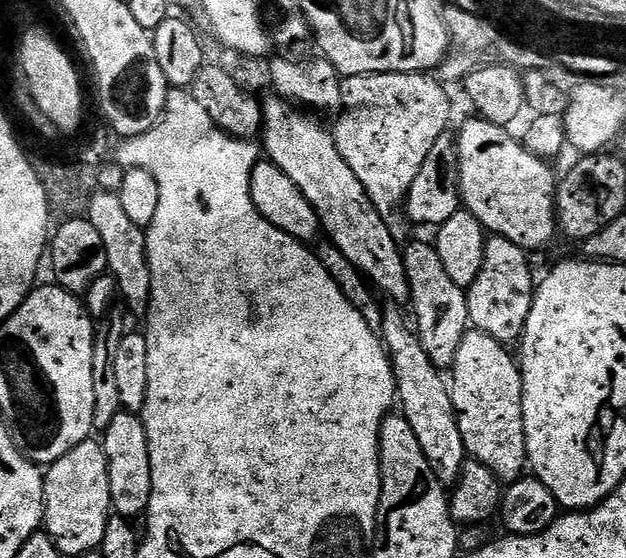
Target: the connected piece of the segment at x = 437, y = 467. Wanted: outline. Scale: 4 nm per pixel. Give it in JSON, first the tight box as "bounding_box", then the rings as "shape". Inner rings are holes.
{"bounding_box":[381,305,469,488],"shape":[[[395,305],[384,306],[382,310],[381,338],[387,348],[387,355],[391,358],[395,397],[401,414],[413,428],[413,434],[421,445],[421,453],[425,453],[425,461],[429,461],[429,469],[433,469],[433,477],[441,481],[443,488],[454,488],[463,472],[463,464],[469,456],[465,449],[465,441],[461,441],[459,415],[455,412],[448,380],[441,368],[429,361],[429,353],[425,353],[425,345],[421,345],[408,316],[406,319],[399,312],[402,310]]]}

